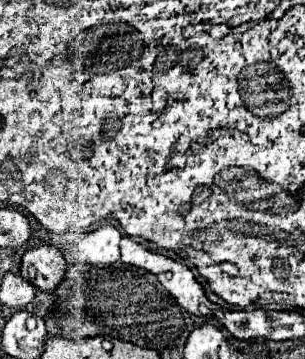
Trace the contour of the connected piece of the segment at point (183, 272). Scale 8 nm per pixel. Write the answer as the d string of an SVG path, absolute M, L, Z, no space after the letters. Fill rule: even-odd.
M130 237L122 239L120 251L122 251L124 265L134 265L134 267L146 269L148 273L154 273L158 277L158 281L162 283L162 287L188 313L198 315L198 307L208 305L202 285L196 281L194 273L184 263L178 263L170 257L148 251L144 245L132 241Z

